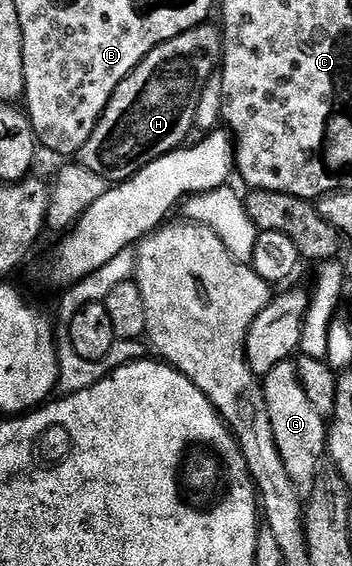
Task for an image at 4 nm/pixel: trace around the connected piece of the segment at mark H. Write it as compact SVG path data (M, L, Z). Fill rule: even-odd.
M211 25L194 26L189 32L181 32L181 36L173 36L173 40L165 40L165 44L153 48L153 52L149 52L149 56L145 56L145 60L117 84L105 112L97 120L97 128L93 128L93 136L89 136L79 149L77 158L85 168L103 177L108 184L118 184L153 164L153 160L180 149L188 141L187 133L195 130L201 92L223 61L223 31L218 25Z

